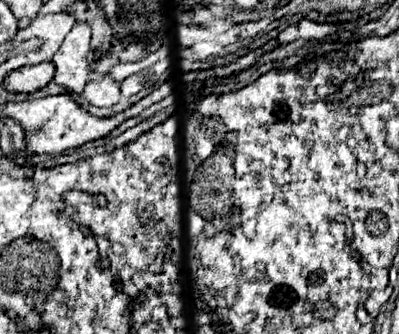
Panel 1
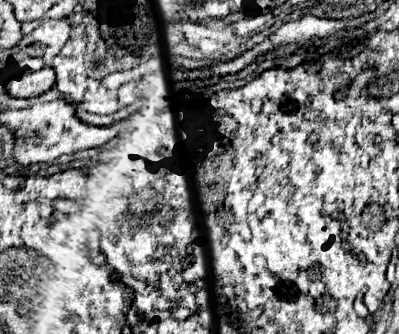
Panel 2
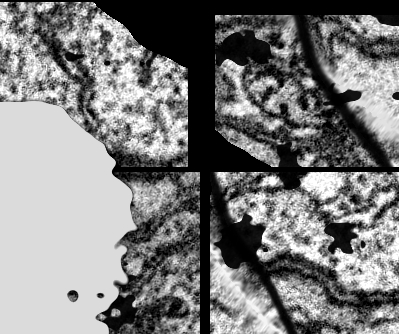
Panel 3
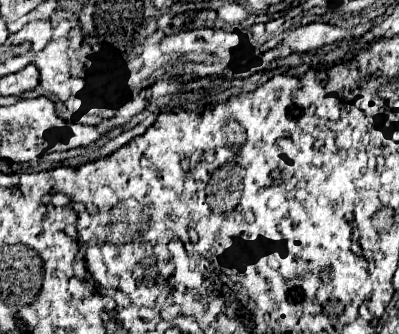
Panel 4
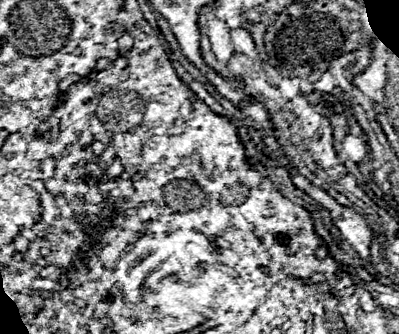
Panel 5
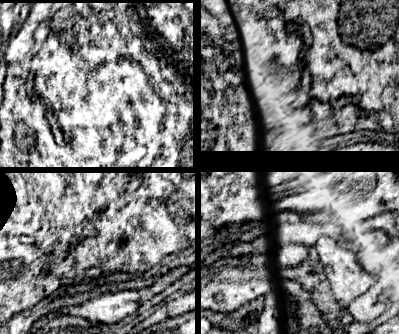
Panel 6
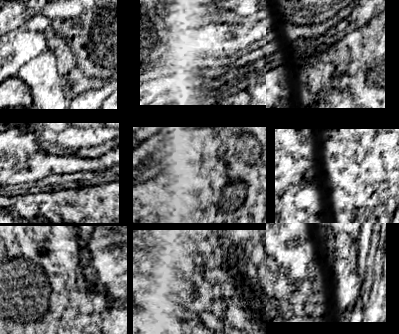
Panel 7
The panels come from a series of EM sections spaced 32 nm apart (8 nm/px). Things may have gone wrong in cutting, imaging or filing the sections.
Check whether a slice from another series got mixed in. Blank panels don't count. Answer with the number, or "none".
3

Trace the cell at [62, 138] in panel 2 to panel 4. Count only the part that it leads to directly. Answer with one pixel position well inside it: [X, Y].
[29, 130]

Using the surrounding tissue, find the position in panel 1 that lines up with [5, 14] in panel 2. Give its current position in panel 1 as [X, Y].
[2, 9]

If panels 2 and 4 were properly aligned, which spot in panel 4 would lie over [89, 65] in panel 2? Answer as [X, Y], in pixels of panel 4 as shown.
[74, 63]

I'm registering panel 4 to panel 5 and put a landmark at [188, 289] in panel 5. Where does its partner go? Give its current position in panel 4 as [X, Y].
[311, 220]

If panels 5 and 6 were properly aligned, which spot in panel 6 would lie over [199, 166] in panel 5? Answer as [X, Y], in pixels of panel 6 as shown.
[226, 182]

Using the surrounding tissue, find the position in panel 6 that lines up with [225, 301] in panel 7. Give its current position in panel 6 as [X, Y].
[186, 44]

